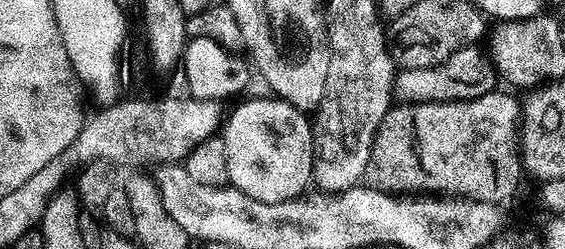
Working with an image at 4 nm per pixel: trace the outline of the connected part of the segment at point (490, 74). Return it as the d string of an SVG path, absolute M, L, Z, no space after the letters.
M464 45L449 59L433 67L399 69L394 76L393 97L396 102L423 105L426 101L472 101L486 93L496 92L497 74L490 56L475 45Z

